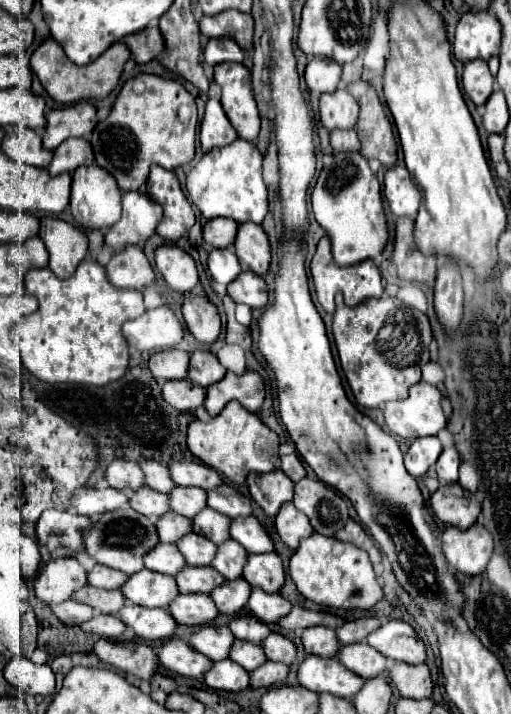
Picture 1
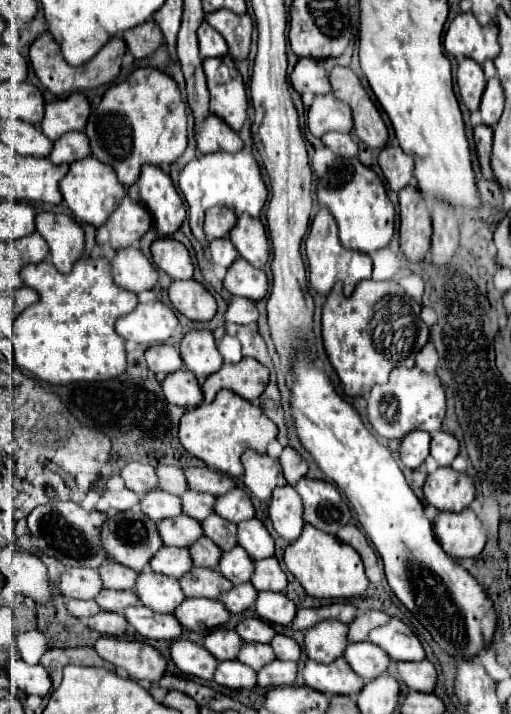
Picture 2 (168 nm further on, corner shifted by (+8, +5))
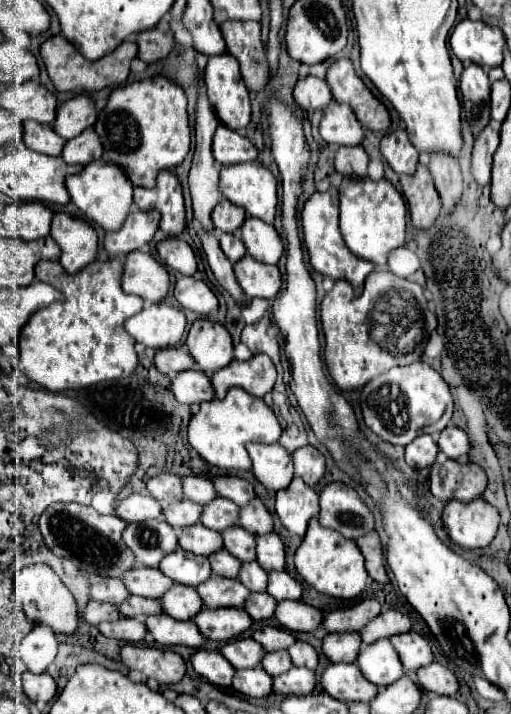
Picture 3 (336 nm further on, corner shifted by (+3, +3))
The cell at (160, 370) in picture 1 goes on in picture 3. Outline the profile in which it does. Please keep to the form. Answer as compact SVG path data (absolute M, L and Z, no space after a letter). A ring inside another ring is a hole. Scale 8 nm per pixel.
M171 347L171 349L159 349L155 353L155 367L173 377L181 371L187 371L187 369L193 369L195 367L195 361L191 359L191 355L183 349L183 347Z

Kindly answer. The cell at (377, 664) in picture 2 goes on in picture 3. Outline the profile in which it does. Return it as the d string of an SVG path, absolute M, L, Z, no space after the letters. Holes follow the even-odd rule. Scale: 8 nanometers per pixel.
M387 639L363 645L357 657L357 665L363 671L363 675L377 687L387 687L403 675L403 665L399 663L397 651Z

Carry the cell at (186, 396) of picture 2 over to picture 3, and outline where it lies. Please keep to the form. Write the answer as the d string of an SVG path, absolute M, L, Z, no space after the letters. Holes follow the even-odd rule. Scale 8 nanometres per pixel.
M193 369L183 371L173 379L171 391L173 391L175 399L185 405L211 401L215 397L209 377L203 371L193 371Z

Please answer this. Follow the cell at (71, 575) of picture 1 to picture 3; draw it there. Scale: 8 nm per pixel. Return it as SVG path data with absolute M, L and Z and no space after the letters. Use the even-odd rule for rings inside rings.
M105 577L99 583L91 583L89 595L93 601L101 601L101 603L121 603L123 599L127 599L129 591L123 587L123 581L119 577Z

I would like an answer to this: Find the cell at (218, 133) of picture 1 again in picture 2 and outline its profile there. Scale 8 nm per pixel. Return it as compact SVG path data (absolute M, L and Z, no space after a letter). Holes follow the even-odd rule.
M210 115L202 127L200 133L196 135L196 143L198 149L202 153L216 153L216 151L228 151L228 153L236 153L242 149L242 139L238 137L238 133L234 133L220 117Z

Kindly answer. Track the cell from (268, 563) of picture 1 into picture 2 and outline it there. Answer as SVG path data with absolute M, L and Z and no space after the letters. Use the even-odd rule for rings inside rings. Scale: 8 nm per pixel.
M268 557L268 559L260 559L254 563L256 571L252 575L252 585L256 587L256 591L286 591L288 579L286 573L280 569L276 557Z

